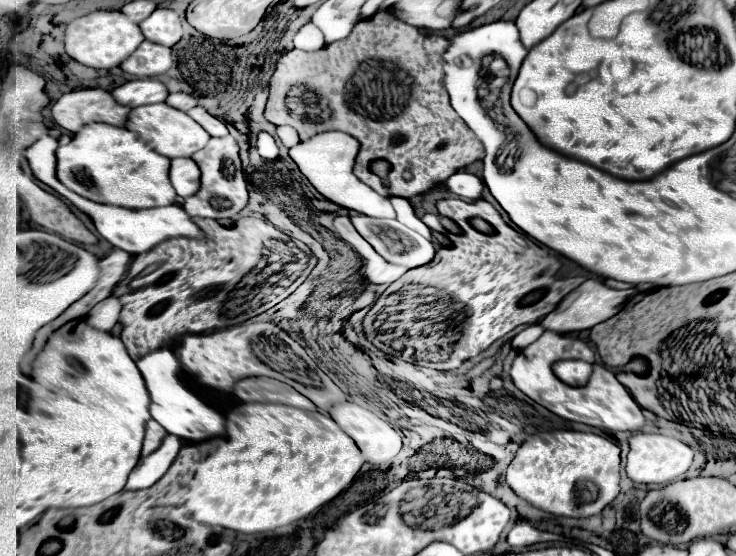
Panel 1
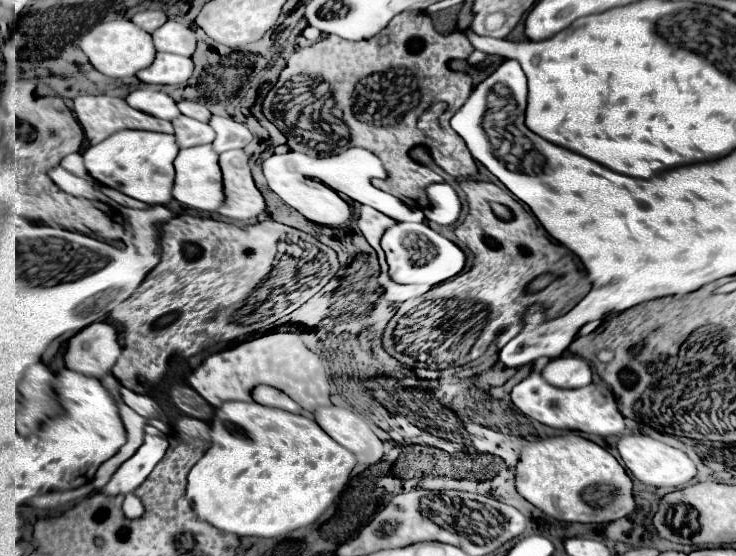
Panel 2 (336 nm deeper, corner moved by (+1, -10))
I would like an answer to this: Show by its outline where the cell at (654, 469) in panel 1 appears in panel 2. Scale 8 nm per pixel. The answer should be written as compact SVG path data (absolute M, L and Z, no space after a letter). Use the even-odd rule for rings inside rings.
M641 434L639 436L621 436L617 442L617 450L619 450L625 466L631 470L631 474L647 486L655 486L655 488L663 486L663 488L679 490L679 488L685 488L697 474L695 464L687 458L687 454L683 454L681 450L671 448L659 440L653 440L649 436L641 436Z

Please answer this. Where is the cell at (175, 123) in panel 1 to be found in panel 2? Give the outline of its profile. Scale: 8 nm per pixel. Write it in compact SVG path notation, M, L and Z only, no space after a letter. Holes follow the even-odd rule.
M189 116L175 118L173 128L179 148L193 148L201 144L211 144L215 140L215 130L209 124L193 120Z

